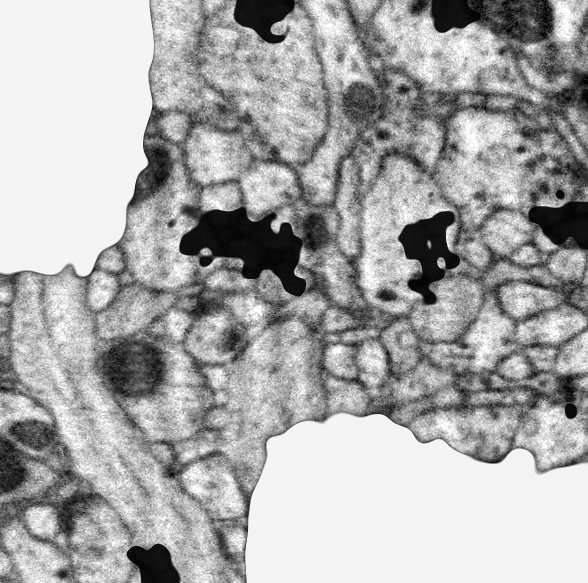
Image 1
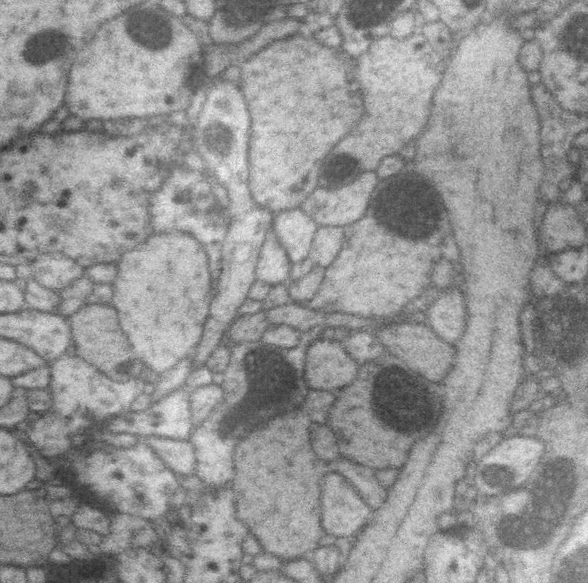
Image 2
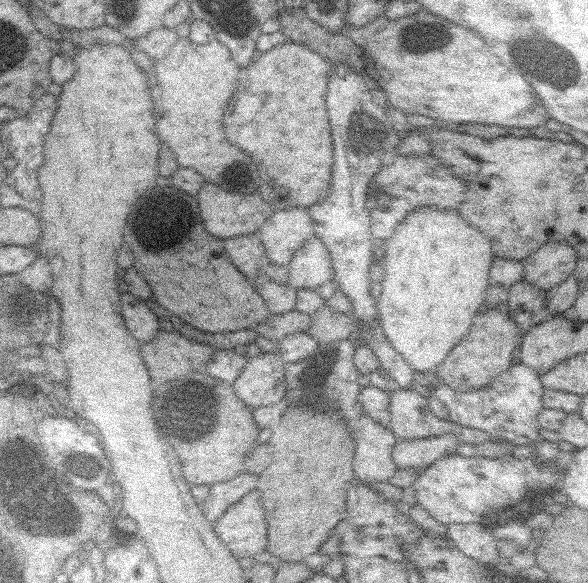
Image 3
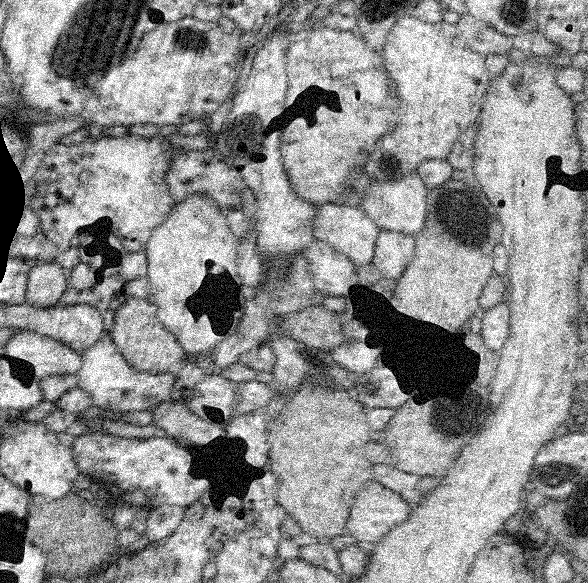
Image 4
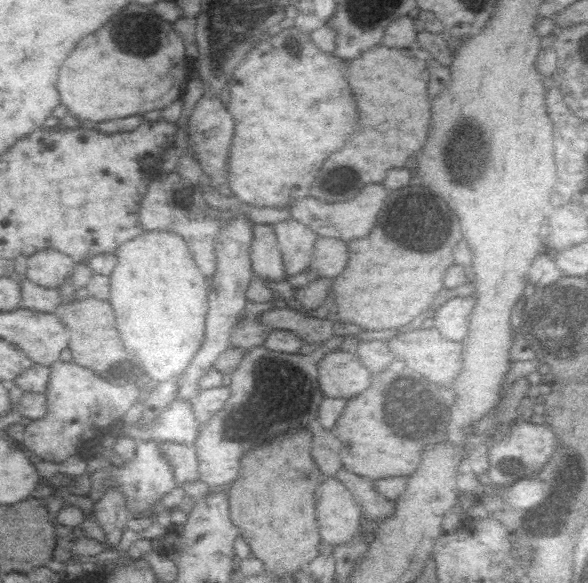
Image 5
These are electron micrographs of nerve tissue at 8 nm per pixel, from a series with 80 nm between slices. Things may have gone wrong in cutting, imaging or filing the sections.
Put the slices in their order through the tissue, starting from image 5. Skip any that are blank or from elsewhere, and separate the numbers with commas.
5, 2, 3, 4, 1

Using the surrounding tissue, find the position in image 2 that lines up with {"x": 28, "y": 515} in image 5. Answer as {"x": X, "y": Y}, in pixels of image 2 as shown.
{"x": 26, "y": 505}

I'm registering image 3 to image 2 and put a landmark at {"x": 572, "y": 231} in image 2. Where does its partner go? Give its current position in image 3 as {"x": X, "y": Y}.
{"x": 6, "y": 228}

